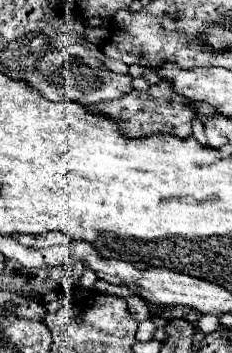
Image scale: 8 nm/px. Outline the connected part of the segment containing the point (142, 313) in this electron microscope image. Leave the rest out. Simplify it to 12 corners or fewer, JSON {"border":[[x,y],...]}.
{"border":[[136,295],[125,298],[132,317],[142,322],[150,318],[147,302]]}

